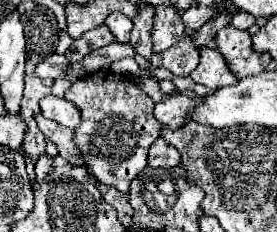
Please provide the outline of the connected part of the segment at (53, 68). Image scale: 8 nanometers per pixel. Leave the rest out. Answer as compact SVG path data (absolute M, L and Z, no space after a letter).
M51 54L51 56L47 56L43 62L37 64L35 74L37 74L41 80L45 80L45 78L57 80L57 78L65 76L67 66L69 66L69 60L67 60L65 56L61 56L61 54Z

